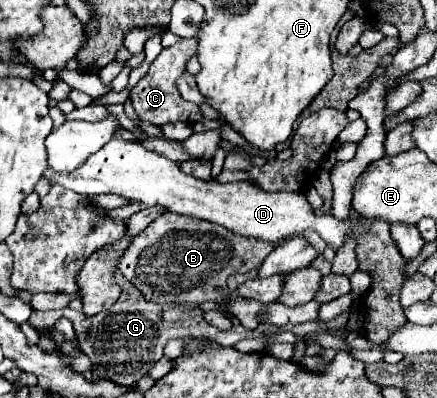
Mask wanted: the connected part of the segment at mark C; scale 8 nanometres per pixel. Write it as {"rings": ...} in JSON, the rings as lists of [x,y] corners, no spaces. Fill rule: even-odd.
{"rings":[[[183,38],[173,46],[167,46],[161,50],[161,54],[153,60],[149,72],[137,82],[137,86],[131,90],[131,102],[133,108],[137,112],[137,116],[145,122],[151,122],[155,126],[163,126],[167,122],[197,122],[201,120],[201,112],[199,106],[187,102],[181,98],[179,90],[177,90],[177,78],[185,72],[185,64],[191,60],[191,56],[197,54],[197,38]]]}

